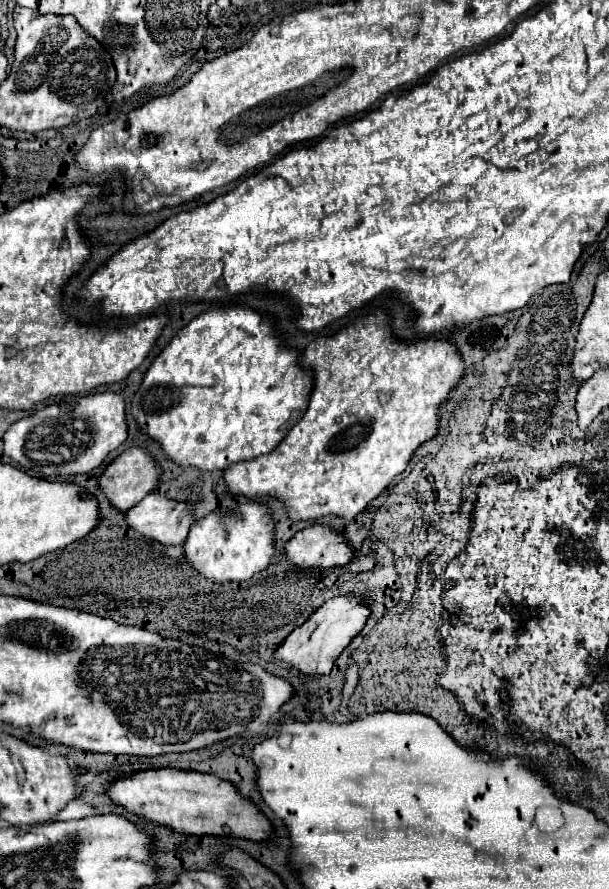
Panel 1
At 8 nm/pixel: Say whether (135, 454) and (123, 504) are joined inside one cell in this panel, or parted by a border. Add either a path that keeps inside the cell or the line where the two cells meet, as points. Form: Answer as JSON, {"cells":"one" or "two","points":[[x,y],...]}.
{"cells":"one","points":[[127,479]]}

